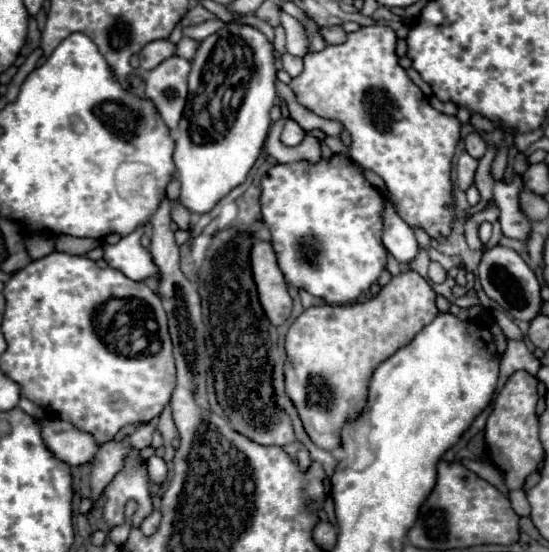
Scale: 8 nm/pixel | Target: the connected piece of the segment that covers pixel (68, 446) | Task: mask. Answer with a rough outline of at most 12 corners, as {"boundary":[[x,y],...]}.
{"boundary":[[43,418],[49,452],[69,466],[89,462],[99,448],[87,432]]}

